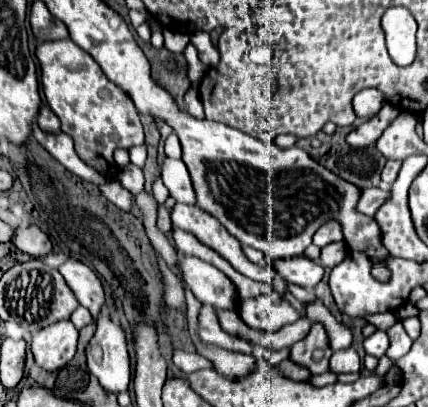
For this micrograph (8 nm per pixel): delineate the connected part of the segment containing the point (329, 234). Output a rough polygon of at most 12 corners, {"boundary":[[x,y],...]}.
{"boundary":[[328,220],[314,234],[316,246],[342,240],[342,226]]}

